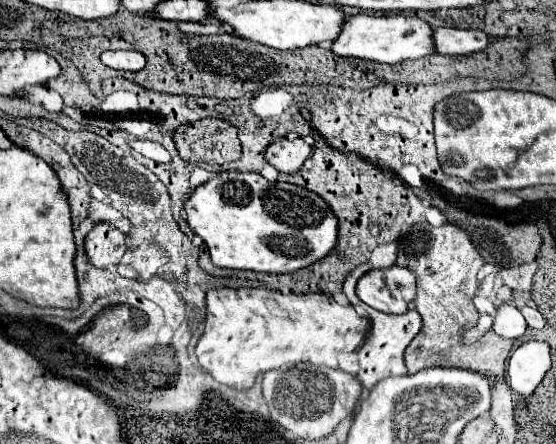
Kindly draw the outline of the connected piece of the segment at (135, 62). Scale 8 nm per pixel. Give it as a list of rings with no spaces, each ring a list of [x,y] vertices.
[[[105,51],[101,53],[101,61],[119,71],[141,71],[147,63],[139,51]]]

